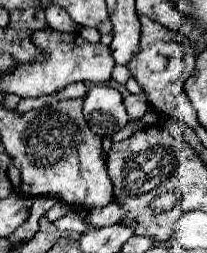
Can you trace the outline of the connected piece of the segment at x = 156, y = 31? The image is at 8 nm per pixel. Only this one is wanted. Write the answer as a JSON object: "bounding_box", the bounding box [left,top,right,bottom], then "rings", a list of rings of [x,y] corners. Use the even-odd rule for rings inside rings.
{"bounding_box":[140,17,170,49],"rings":[[[140,17],[140,25],[142,25],[142,35],[140,35],[140,49],[144,49],[146,45],[158,41],[158,39],[168,39],[170,31],[160,31],[160,25],[154,25],[148,17]]]}

